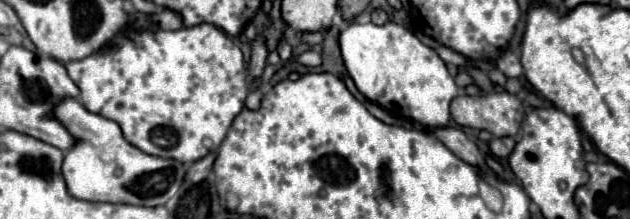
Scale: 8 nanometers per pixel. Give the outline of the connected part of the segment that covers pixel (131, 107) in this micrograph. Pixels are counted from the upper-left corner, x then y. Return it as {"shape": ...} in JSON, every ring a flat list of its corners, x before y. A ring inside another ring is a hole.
{"shape":[[199,24,175,32,161,28,135,32,131,28,127,40,119,46,95,52,77,62,67,62,65,68,81,92,81,104,89,112,115,120,121,126,125,140,141,152,181,164,195,162,211,152,217,152,223,136,227,136,227,130,231,128,235,116,243,110,249,94,245,82,245,60,239,46,227,38,223,30,211,24]]}

